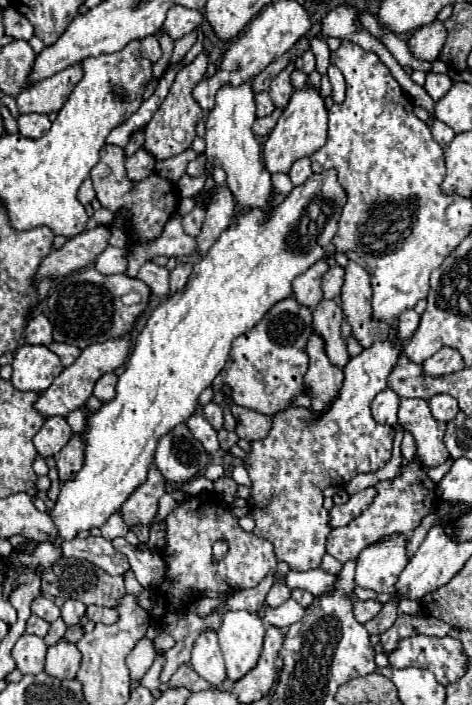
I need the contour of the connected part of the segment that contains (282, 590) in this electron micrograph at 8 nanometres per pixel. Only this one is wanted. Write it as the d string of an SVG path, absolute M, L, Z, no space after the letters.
M275 584L275 586L269 590L267 598L265 598L263 608L257 612L257 614L259 614L259 618L263 618L263 616L265 616L265 610L267 610L267 608L277 608L277 606L279 606L279 604L283 604L289 596L291 596L291 590L289 590L285 584Z

